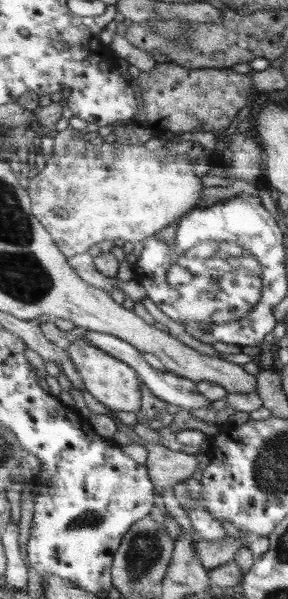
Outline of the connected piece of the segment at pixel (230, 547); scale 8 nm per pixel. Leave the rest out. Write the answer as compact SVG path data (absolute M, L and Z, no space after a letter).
M242 531L240 538L230 535L226 535L223 539L217 541L197 538L195 541L195 551L199 556L202 566L212 569L226 562L234 561L236 552L240 548L248 546L252 538L253 535L249 534L248 531Z

